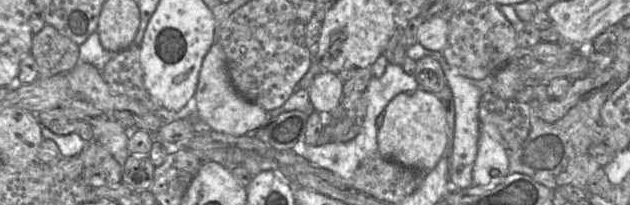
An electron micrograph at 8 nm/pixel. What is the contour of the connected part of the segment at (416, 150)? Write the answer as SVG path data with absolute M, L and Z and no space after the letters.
M421 87L397 94L385 109L377 145L379 154L387 159L420 172L433 170L447 146L446 116L439 97Z

